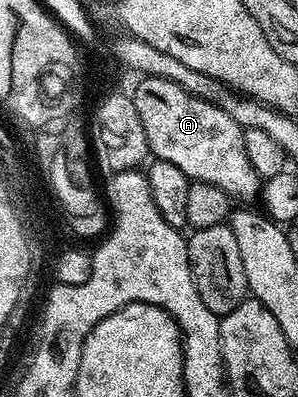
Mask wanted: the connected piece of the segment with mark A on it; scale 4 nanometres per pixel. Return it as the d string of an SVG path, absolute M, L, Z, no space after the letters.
M146 76L140 82L136 92L132 94L132 99L142 120L143 131L146 132L149 153L159 161L172 163L182 169L183 174L191 181L210 183L222 189L230 198L244 201L241 202L244 204L250 204L254 199L257 201L262 192L262 179L246 155L243 127L216 105L190 96L172 81Z

